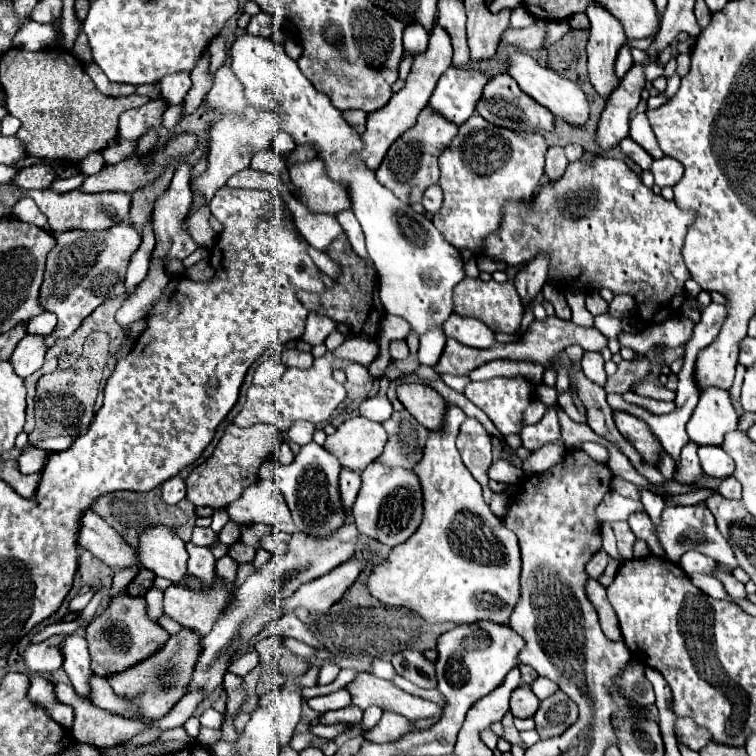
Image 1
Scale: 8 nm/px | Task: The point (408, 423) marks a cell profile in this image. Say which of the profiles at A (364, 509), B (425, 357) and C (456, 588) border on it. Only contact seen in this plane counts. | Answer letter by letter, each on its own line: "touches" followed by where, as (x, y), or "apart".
A: touches (393, 467)
B: apart
C: touches (422, 452)

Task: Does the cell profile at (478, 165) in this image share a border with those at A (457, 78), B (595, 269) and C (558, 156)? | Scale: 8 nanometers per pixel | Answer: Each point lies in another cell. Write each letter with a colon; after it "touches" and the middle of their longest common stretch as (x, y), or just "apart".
A: touches (466, 119)
B: touches (501, 214)
C: touches (544, 164)

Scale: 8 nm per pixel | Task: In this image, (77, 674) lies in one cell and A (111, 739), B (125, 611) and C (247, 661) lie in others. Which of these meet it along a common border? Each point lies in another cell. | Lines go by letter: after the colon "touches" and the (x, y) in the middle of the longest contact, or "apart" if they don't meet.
A: touches (78, 693)
B: touches (89, 654)
C: apart

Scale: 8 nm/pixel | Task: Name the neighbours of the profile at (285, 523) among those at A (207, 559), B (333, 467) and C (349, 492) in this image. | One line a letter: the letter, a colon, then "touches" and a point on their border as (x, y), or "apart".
A: apart
B: touches (286, 502)
C: apart

